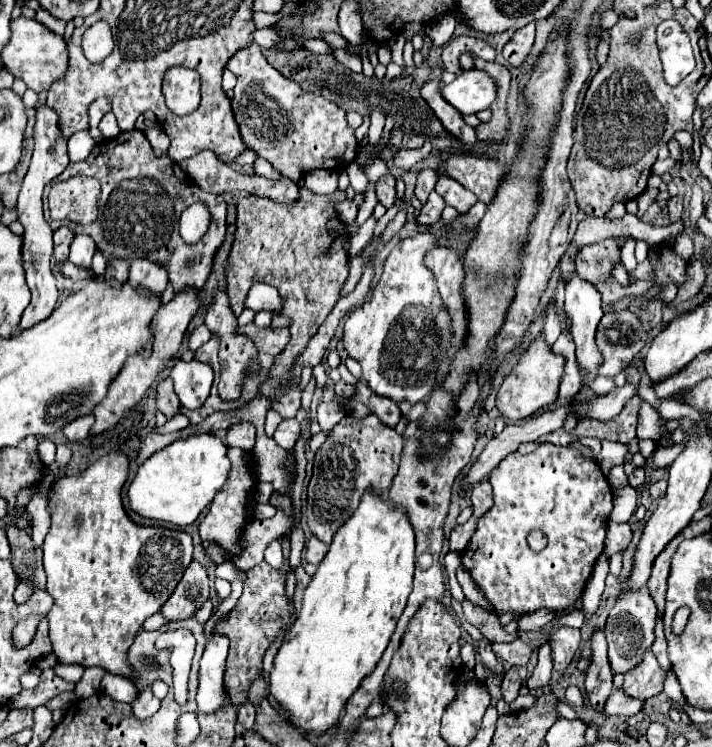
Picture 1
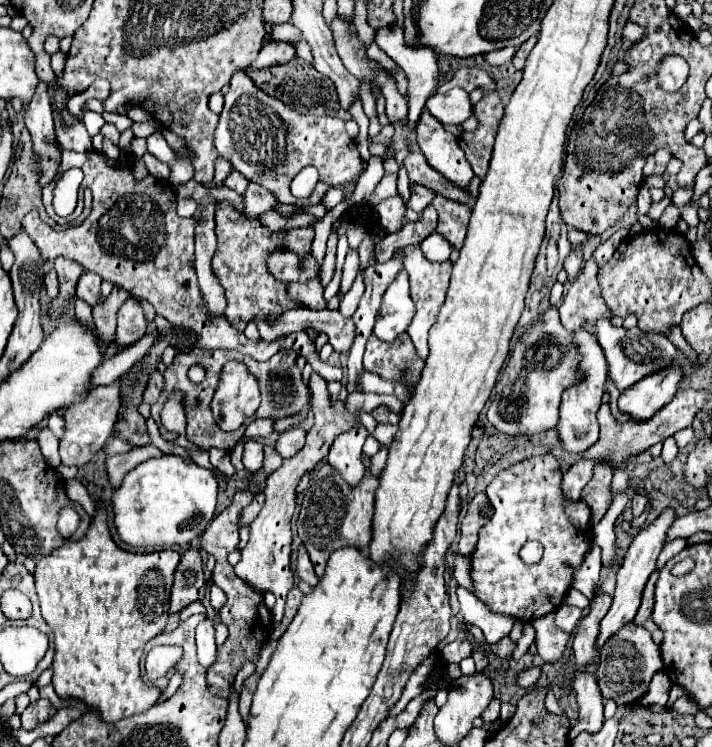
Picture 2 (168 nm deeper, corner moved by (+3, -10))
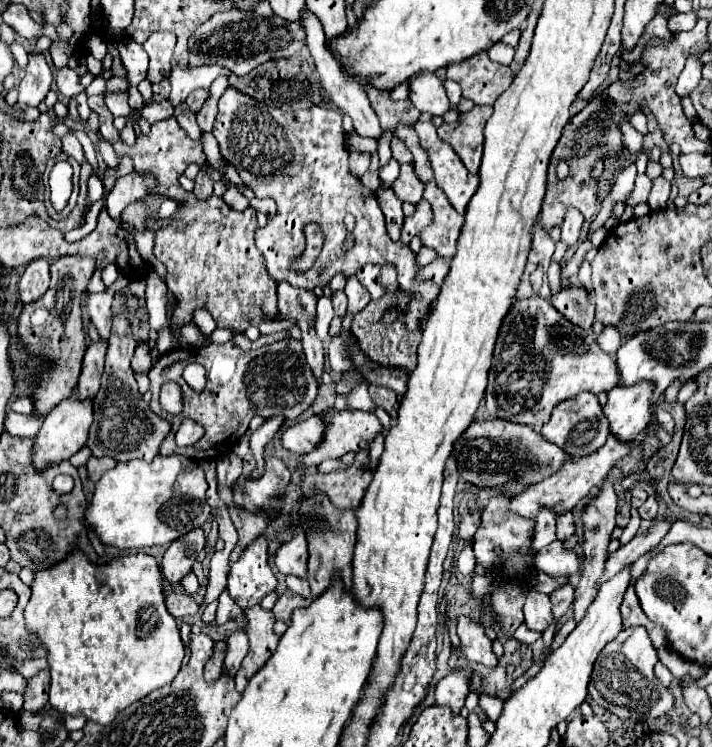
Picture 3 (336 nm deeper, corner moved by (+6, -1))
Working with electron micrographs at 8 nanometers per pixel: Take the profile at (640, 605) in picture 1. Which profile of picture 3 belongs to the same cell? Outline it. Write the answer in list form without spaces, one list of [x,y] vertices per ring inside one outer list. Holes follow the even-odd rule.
[[[643,626],[625,628],[617,634],[597,656],[595,668],[589,682],[589,694],[595,704],[609,708],[619,718],[635,720],[635,712],[649,712],[653,718],[669,714],[673,708],[673,694],[669,688],[663,688],[655,674],[653,666],[659,662],[659,654],[649,640],[649,634]]]

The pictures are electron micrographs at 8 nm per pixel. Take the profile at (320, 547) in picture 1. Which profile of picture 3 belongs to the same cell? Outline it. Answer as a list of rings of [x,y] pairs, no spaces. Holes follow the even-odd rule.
[[[297,532],[289,542],[285,542],[277,554],[275,564],[283,574],[293,574],[305,578],[307,574],[307,540],[303,532]]]

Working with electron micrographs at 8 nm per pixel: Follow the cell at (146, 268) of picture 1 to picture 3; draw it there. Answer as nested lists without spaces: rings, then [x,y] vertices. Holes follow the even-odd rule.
[[[123,312],[121,316],[115,316],[111,320],[111,336],[109,336],[109,348],[105,356],[101,390],[93,400],[95,420],[89,430],[89,442],[87,442],[87,446],[93,450],[93,456],[111,456],[111,458],[117,458],[117,462],[127,462],[133,458],[151,462],[159,454],[159,446],[171,428],[167,420],[153,414],[149,406],[143,402],[143,396],[137,388],[133,370],[131,370],[131,358],[133,358],[135,346],[137,342],[135,342],[135,336],[131,334],[129,316]]]

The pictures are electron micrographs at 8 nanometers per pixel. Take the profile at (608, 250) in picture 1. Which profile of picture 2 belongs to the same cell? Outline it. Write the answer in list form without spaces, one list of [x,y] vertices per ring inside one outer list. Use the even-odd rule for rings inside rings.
[[[574,245],[564,259],[564,271],[568,273],[568,279],[576,279],[580,267],[582,267],[582,249],[580,245]]]

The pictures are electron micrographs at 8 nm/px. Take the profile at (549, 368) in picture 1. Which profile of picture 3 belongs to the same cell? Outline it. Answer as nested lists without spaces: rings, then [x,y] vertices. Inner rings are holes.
[[[533,296],[529,300],[515,300],[513,308],[505,316],[505,322],[501,324],[493,364],[489,370],[485,402],[493,418],[541,426],[549,420],[553,408],[565,398],[575,398],[583,390],[593,390],[595,394],[599,394],[601,390],[609,390],[617,384],[621,384],[621,380],[617,378],[617,366],[613,362],[613,356],[605,354],[597,346],[597,336],[571,324],[561,312],[555,310],[555,306],[549,300]]]

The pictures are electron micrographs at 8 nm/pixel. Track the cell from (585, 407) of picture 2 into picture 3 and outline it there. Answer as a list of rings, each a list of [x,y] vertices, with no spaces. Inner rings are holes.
[[[583,392],[575,398],[569,398],[569,400],[557,404],[553,414],[551,414],[551,420],[547,424],[543,424],[541,434],[545,440],[561,446],[561,450],[565,450],[567,454],[581,458],[581,456],[591,454],[593,450],[597,450],[599,446],[605,444],[605,438],[609,434],[609,420],[603,414],[603,408],[597,400],[597,394]]]

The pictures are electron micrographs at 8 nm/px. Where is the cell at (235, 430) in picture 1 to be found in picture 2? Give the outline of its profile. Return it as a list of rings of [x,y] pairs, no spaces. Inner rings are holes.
[[[248,439],[244,445],[244,467],[246,471],[254,473],[262,467],[262,459],[264,459],[264,451],[262,451],[262,443]]]

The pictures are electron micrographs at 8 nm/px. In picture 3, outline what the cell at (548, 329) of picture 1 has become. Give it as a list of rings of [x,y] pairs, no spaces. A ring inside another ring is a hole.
[[[554,259],[551,260],[547,274],[551,289],[551,295],[557,294],[562,287],[560,280],[560,265]]]

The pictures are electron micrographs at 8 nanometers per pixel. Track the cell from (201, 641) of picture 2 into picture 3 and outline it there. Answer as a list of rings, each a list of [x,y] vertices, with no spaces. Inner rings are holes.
[[[167,590],[167,610],[175,619],[180,619],[183,615],[199,614],[199,604],[191,600],[191,596]]]

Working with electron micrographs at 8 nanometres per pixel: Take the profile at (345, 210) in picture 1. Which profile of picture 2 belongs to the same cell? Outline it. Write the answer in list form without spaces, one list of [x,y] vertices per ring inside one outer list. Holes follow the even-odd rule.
[[[248,183],[244,193],[244,207],[250,215],[260,215],[272,211],[276,207],[276,199],[268,189],[260,187],[258,183]]]

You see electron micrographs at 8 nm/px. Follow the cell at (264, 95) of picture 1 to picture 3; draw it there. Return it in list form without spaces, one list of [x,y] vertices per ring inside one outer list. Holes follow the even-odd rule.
[[[227,86],[223,96],[219,98],[219,114],[215,118],[213,136],[217,138],[217,142],[221,146],[223,158],[237,168],[237,172],[241,174],[245,184],[255,192],[255,196],[257,198],[273,198],[277,202],[275,218],[269,218],[267,226],[259,228],[255,234],[257,248],[261,250],[261,254],[265,258],[265,266],[267,266],[267,272],[271,274],[271,278],[275,278],[277,282],[281,282],[281,280],[291,282],[291,286],[297,286],[297,288],[313,290],[315,286],[327,286],[327,282],[339,272],[343,272],[349,278],[351,274],[357,272],[357,268],[361,268],[367,262],[379,264],[379,266],[393,262],[399,270],[399,286],[409,298],[409,310],[405,310],[405,326],[411,332],[419,330],[421,318],[427,314],[429,306],[435,302],[435,298],[439,294],[439,284],[435,284],[433,280],[419,280],[421,266],[417,264],[417,254],[409,248],[409,244],[393,242],[389,238],[389,234],[385,230],[385,218],[383,218],[383,212],[377,204],[375,194],[369,188],[365,188],[359,178],[355,178],[351,174],[347,134],[341,126],[341,118],[343,116],[339,110],[313,106],[313,108],[305,110],[305,120],[299,120],[297,112],[283,112],[279,108],[271,108],[271,106],[251,98],[249,94],[243,94],[241,90]],[[267,142],[287,142],[287,144],[279,144],[267,156]],[[347,214],[355,216],[355,228],[351,232],[351,236],[353,236],[351,250],[345,250],[345,240],[349,236],[349,230],[345,226]],[[307,224],[317,224],[321,228],[321,232],[325,236],[325,244],[323,244],[321,256],[317,258],[317,262],[311,270],[295,272],[291,268],[291,258],[295,258],[297,254],[303,252],[303,246],[305,246],[303,228]]]

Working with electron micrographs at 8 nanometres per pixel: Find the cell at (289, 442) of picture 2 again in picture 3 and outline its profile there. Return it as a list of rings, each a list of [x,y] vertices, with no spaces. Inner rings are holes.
[[[311,416],[305,422],[297,422],[283,430],[281,434],[281,446],[293,454],[305,454],[321,442],[321,430],[323,422],[319,416]]]

